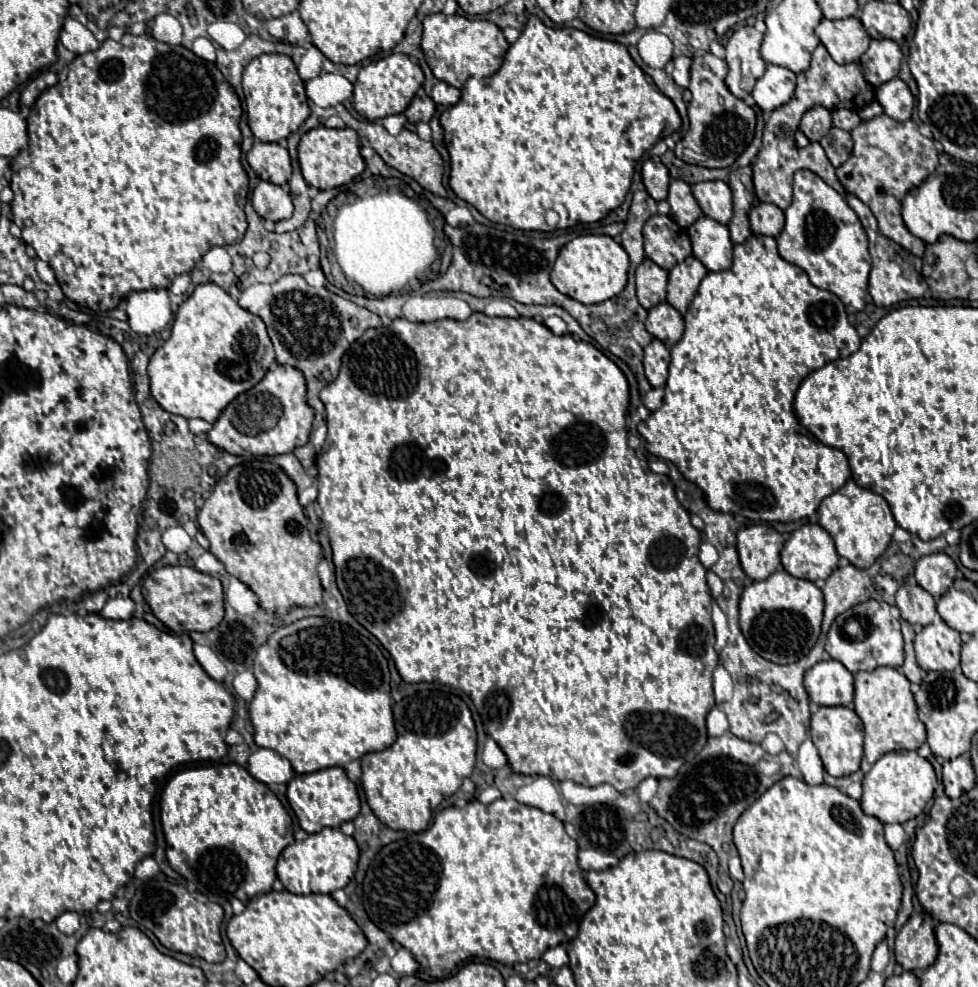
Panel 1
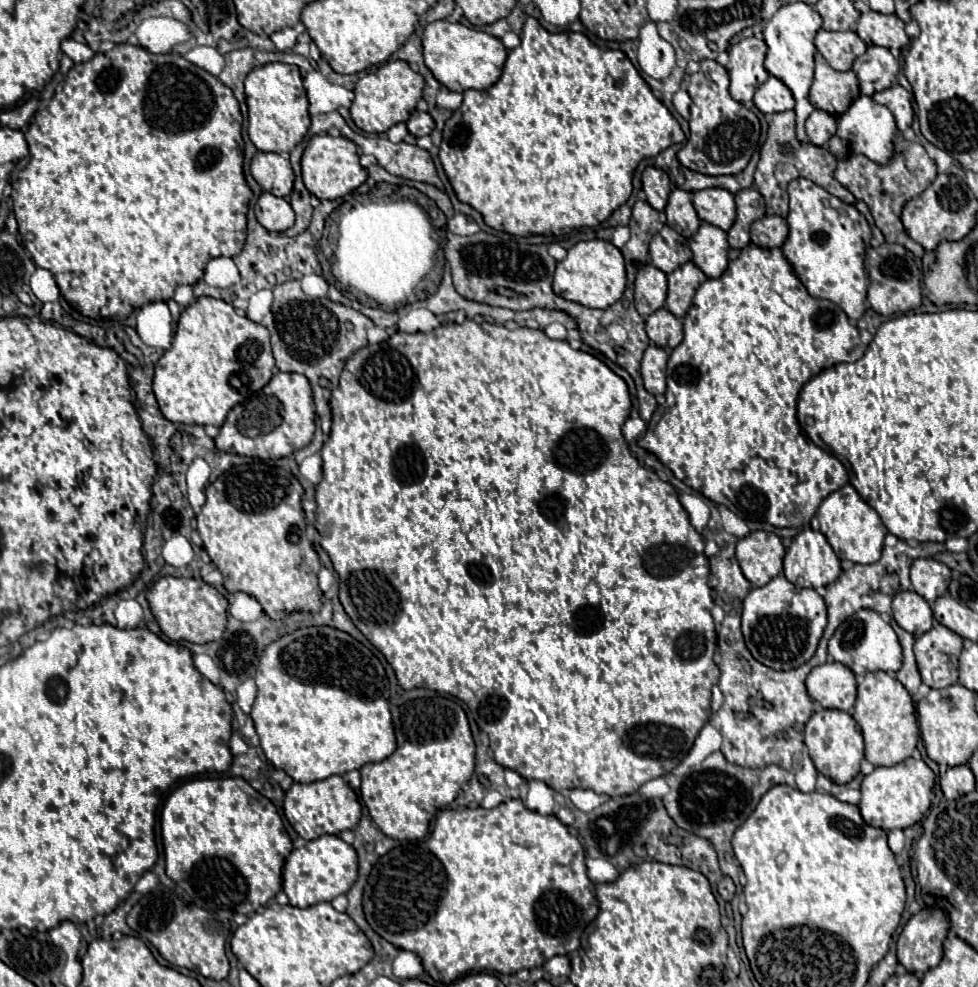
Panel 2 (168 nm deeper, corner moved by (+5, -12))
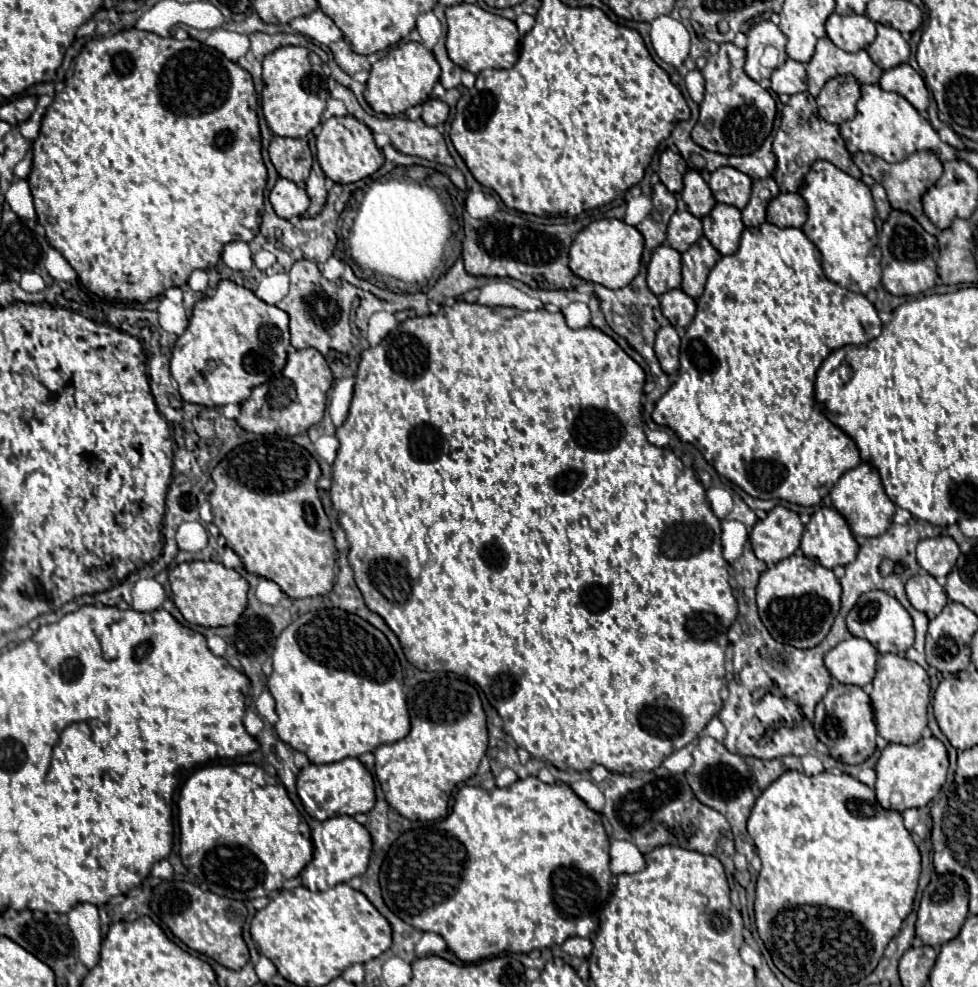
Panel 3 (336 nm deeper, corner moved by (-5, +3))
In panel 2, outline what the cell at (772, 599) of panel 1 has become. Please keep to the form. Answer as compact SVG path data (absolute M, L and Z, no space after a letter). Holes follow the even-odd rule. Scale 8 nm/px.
M776 576L762 588L752 588L750 594L744 598L742 606L742 634L746 648L750 654L760 662L766 664L772 670L792 670L808 662L818 646L818 640L826 626L826 606L824 600L816 594L816 590L810 588L796 588L792 586L784 576Z

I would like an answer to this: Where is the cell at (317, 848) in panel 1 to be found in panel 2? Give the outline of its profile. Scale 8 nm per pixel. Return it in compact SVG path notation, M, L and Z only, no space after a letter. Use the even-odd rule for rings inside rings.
M324 834L310 840L304 848L292 850L282 868L282 890L296 908L306 908L320 902L330 902L332 898L346 894L358 876L358 856L350 844L340 836Z

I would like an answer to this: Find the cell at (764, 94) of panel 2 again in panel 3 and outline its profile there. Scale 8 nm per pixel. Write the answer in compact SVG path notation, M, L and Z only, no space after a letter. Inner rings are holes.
M788 59L780 69L776 69L770 77L772 91L778 95L796 95L800 91L806 91L806 69L802 63Z

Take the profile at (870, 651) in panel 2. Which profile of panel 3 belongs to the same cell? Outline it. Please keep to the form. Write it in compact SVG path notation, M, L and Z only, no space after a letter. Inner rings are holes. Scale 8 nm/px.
M886 591L864 593L848 613L846 625L852 635L868 639L880 653L904 653L914 643L914 625L910 613L896 597L888 595Z

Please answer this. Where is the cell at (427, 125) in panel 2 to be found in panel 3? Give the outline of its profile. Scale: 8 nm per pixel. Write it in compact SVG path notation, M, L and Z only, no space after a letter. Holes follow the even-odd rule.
M428 99L424 105L422 105L422 119L426 125L438 125L438 123L444 123L448 119L448 105L440 99Z

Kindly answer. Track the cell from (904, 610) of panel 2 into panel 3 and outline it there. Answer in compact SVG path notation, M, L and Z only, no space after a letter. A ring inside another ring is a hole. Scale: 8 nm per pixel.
M918 573L910 577L906 583L906 595L918 611L928 615L938 615L948 603L944 587L928 573Z

